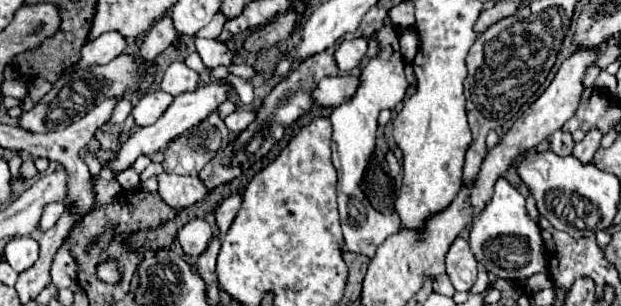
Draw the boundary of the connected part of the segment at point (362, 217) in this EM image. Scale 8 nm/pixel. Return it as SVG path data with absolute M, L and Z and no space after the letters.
M385 25L377 31L377 39L383 45L383 51L369 61L369 65L361 73L361 87L353 99L339 105L331 113L333 123L333 145L335 145L335 159L333 165L337 169L337 203L341 215L341 227L345 237L345 247L351 253L361 253L373 257L377 247L393 233L397 233L399 217L383 217L377 209L369 205L369 199L361 191L361 179L369 165L371 153L375 151L375 131L377 131L377 117L381 109L395 109L399 101L403 101L405 91L409 87L405 73L403 73L403 55L399 53L399 35L393 25Z

